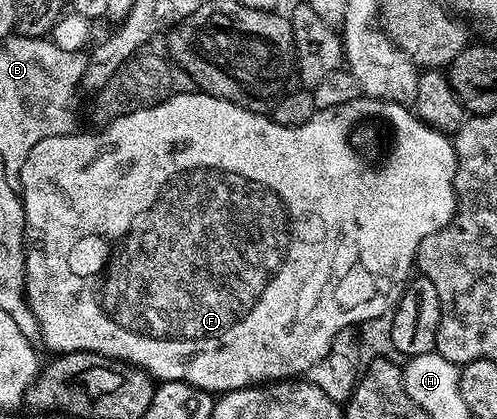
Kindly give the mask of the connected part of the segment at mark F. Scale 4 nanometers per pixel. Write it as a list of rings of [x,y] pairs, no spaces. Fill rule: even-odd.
[[[191,91],[192,93],[173,92],[162,103],[152,105],[148,109],[135,109],[133,113],[127,113],[121,117],[116,117],[106,126],[97,128],[96,133],[80,133],[73,131],[66,135],[54,135],[34,143],[34,147],[26,155],[26,163],[22,163],[18,180],[19,188],[22,190],[22,200],[24,203],[24,296],[28,298],[28,306],[33,315],[36,316],[36,328],[39,336],[44,336],[44,345],[48,349],[53,349],[53,354],[61,353],[97,353],[103,357],[111,357],[117,363],[127,363],[135,368],[143,369],[149,377],[157,382],[181,381],[190,383],[199,389],[205,389],[207,393],[219,395],[229,393],[235,389],[246,389],[250,385],[263,385],[273,381],[287,381],[299,378],[309,369],[315,370],[325,355],[330,351],[334,339],[341,336],[351,325],[355,327],[363,326],[370,319],[383,317],[389,312],[388,296],[392,292],[395,294],[409,280],[416,263],[416,252],[418,243],[426,239],[426,235],[434,235],[456,214],[456,188],[454,179],[456,178],[456,147],[453,138],[446,133],[439,133],[434,127],[426,124],[421,117],[408,105],[399,105],[393,101],[376,101],[372,97],[359,96],[350,99],[350,103],[342,103],[342,107],[326,107],[317,109],[316,114],[306,123],[301,125],[280,125],[273,121],[271,116],[263,113],[255,113],[246,107],[238,107],[238,103],[230,103],[226,99],[218,99],[214,95],[203,91]],[[381,113],[388,120],[388,125],[392,128],[392,146],[388,149],[388,154],[384,157],[381,165],[367,165],[365,159],[359,152],[356,152],[351,145],[350,135],[356,126],[367,122],[367,117],[376,117]]]

